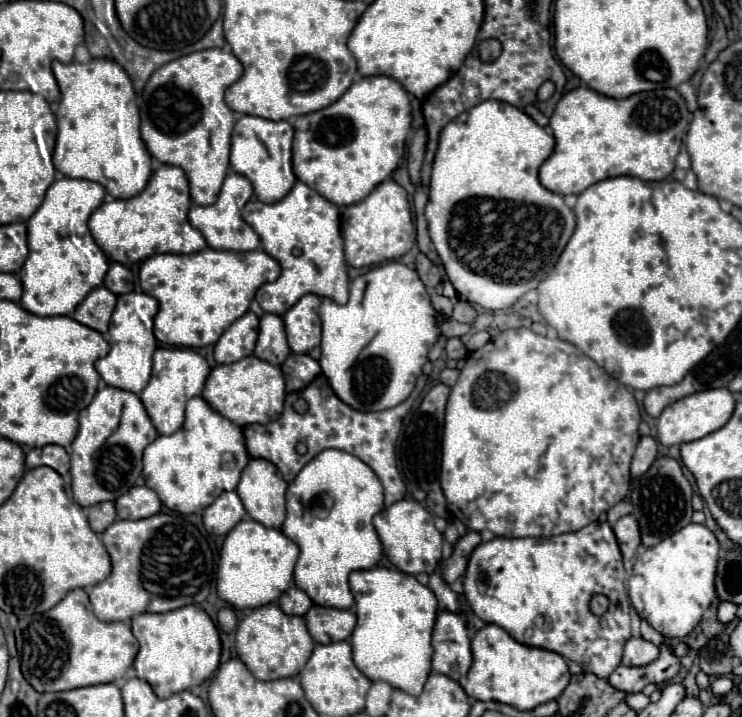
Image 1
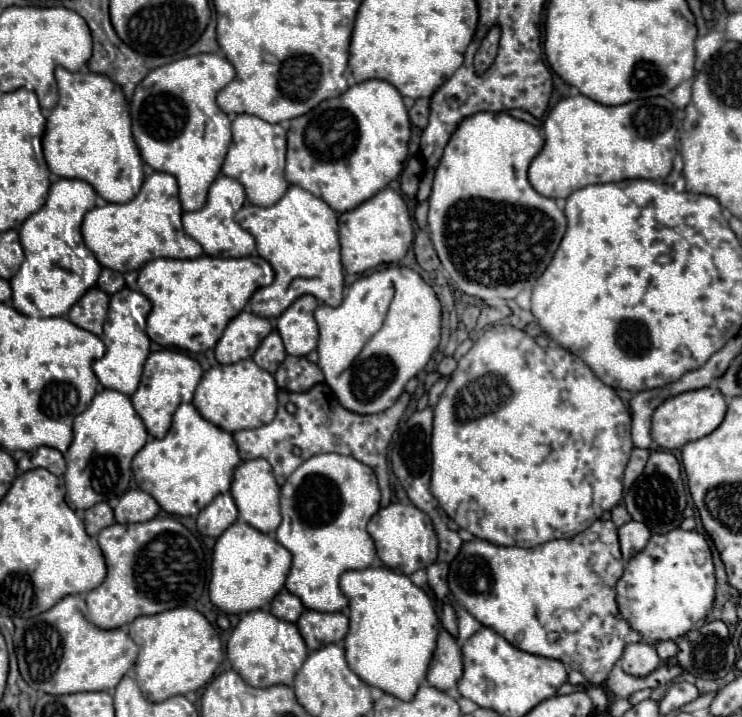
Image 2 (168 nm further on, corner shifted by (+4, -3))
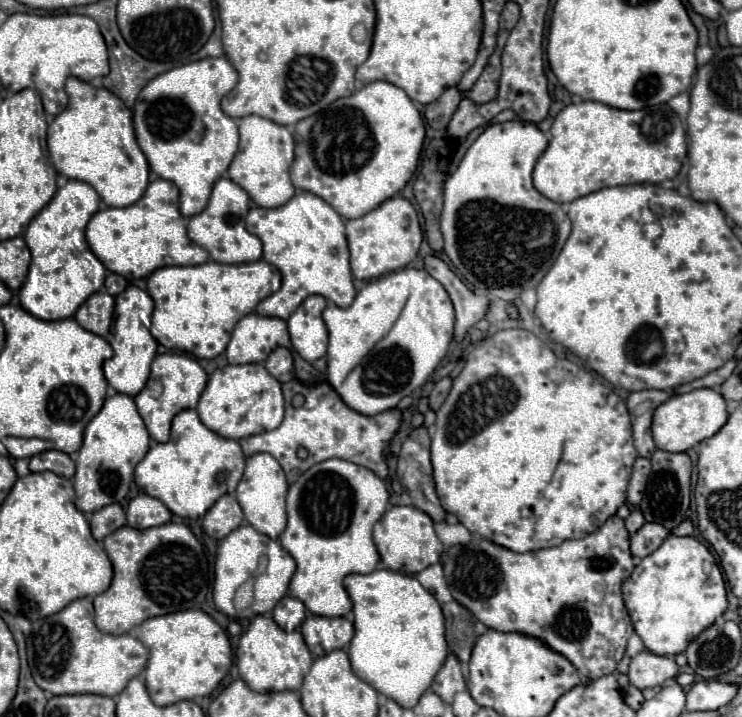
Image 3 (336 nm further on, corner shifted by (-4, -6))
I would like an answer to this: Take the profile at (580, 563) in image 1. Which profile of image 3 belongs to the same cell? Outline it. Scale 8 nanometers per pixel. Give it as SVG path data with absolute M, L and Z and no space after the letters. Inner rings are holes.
M618 515L610 517L598 531L586 535L584 539L564 541L564 545L528 553L514 553L484 537L474 535L474 539L466 545L448 547L442 567L452 597L470 609L474 617L486 627L506 633L518 631L546 641L548 647L570 659L580 675L592 681L602 675L616 673L616 665L626 651L626 641L634 633L628 611L620 597L620 585L630 577L634 561L630 553L630 535Z

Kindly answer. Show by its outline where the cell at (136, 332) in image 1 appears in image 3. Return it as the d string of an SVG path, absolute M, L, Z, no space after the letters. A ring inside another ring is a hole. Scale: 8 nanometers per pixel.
M130 285L124 293L116 295L116 307L114 307L114 327L108 337L114 357L104 363L104 375L108 379L108 385L114 387L118 393L124 395L138 395L142 387L146 385L146 379L150 375L150 363L156 355L156 339L150 333L151 314L153 300L150 295L134 285Z

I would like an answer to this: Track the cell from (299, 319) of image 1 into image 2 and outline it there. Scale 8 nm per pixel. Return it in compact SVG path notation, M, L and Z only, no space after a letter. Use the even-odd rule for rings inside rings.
M300 296L290 308L278 318L276 330L288 354L306 356L316 348L318 342L318 326L314 320L314 310L318 300L314 296Z

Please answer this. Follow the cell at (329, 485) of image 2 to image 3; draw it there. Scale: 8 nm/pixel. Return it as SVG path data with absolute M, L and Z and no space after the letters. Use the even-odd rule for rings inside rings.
M326 459L310 467L288 489L288 525L280 535L280 545L294 557L296 573L290 581L290 593L304 603L312 615L344 617L352 603L342 587L342 579L350 573L370 573L378 567L380 555L372 541L372 527L384 515L388 505L388 489L384 480L376 477L370 469L344 459Z

